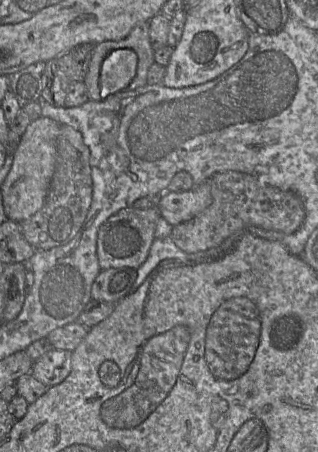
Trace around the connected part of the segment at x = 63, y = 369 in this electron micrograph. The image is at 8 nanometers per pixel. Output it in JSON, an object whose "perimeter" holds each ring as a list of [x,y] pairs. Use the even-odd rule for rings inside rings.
{"perimeter":[[[51,349],[34,361],[31,375],[46,387],[63,382],[71,371],[72,352]]]}

